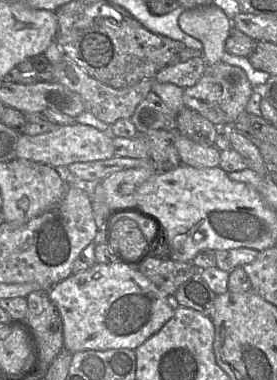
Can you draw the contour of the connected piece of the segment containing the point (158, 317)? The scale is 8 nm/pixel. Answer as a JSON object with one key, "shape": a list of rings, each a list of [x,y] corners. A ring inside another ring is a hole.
{"shape":[[[119,261],[111,264],[96,263],[84,271],[71,274],[49,290],[49,298],[62,317],[63,344],[71,353],[120,348],[135,350],[171,319],[175,309],[172,298],[160,291],[139,269]]]}

